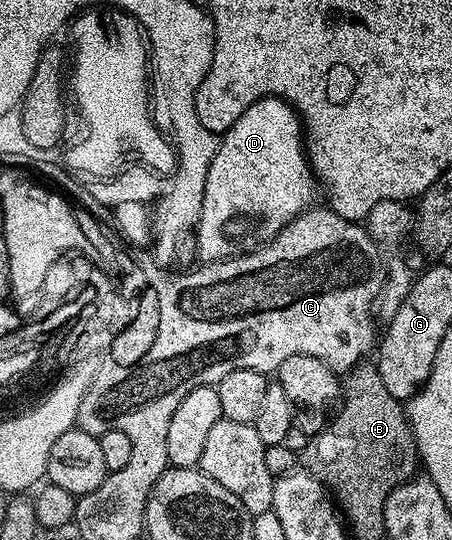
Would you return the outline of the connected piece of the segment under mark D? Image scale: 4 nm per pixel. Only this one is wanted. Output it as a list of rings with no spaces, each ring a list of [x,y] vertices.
[[[263,97],[230,124],[227,134],[219,137],[217,155],[213,155],[213,163],[209,163],[205,199],[201,199],[201,215],[193,230],[195,253],[203,263],[239,257],[267,244],[293,218],[316,204],[317,178],[307,161],[299,114],[288,101],[282,101],[279,97]]]

